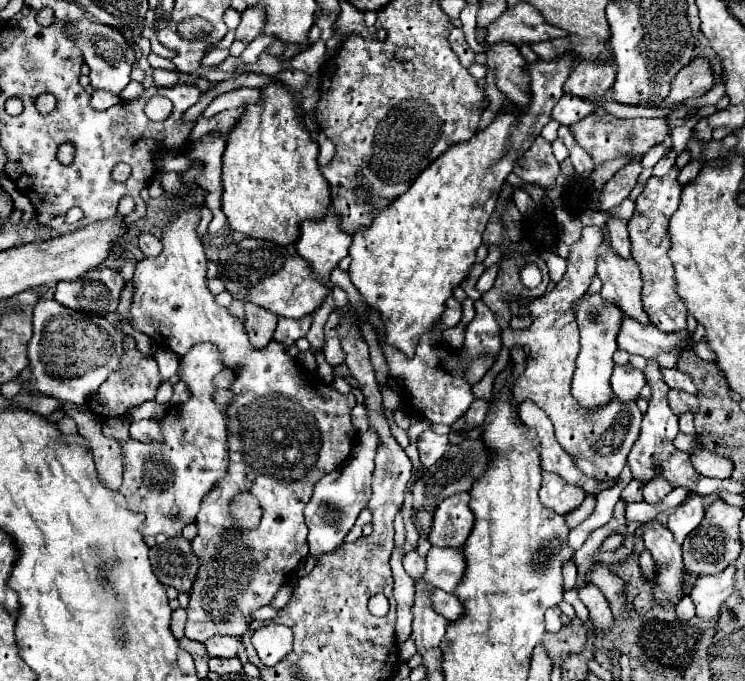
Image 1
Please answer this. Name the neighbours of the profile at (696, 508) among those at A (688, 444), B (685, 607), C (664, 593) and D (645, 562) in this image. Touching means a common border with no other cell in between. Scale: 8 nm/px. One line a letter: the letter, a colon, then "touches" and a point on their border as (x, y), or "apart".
A: apart
B: apart
C: touches (672, 535)
D: apart

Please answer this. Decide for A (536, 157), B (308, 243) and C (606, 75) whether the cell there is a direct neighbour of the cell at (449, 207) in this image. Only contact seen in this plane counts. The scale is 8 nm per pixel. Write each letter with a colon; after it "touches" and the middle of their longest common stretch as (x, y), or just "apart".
A: touches (515, 162)
B: touches (349, 245)
C: touches (568, 76)

